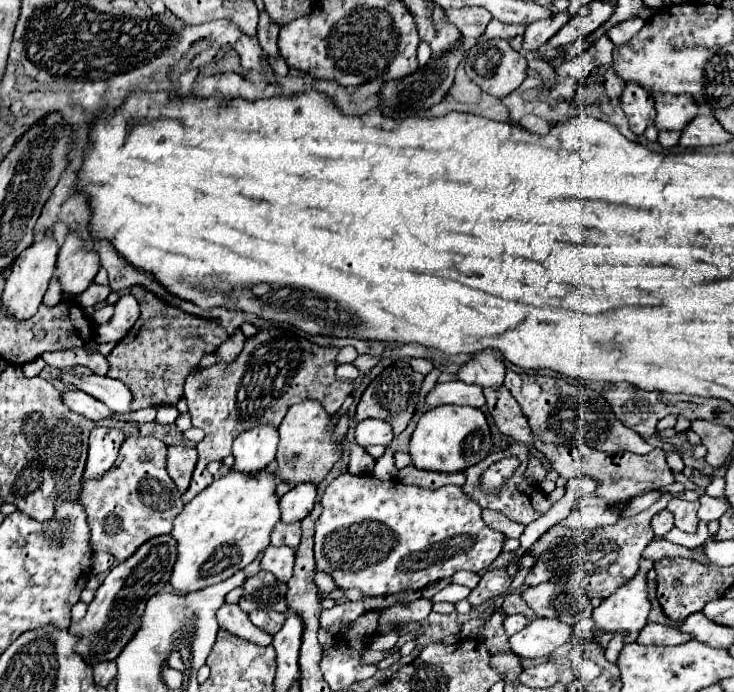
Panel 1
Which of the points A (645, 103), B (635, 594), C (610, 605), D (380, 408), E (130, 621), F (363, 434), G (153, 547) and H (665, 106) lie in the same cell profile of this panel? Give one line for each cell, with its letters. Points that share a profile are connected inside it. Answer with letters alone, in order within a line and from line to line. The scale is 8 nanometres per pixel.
A
B C
D
E G
F
H

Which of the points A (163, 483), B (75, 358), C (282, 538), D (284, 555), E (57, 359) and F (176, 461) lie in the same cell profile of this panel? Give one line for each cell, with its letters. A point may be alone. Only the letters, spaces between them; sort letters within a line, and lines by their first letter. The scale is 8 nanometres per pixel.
A
B E
C
D
F

